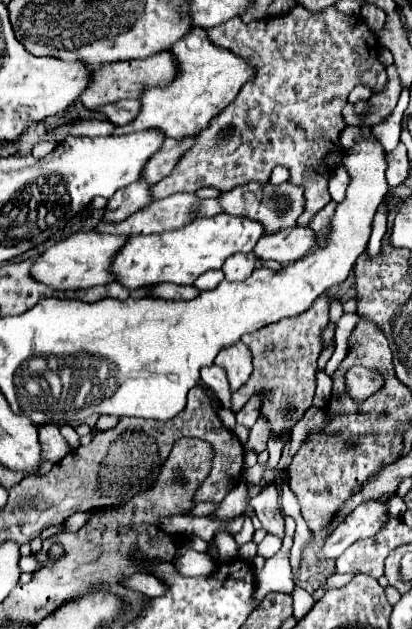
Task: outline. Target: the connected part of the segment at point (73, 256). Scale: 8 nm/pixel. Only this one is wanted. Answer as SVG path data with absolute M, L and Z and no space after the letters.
M77 232L69 238L53 244L49 250L43 252L43 256L35 262L31 274L35 280L51 286L53 290L79 290L79 288L91 288L97 284L109 284L111 274L107 274L107 262L111 262L111 254L123 246L123 242L131 236L111 236L111 234L99 234L99 232Z

